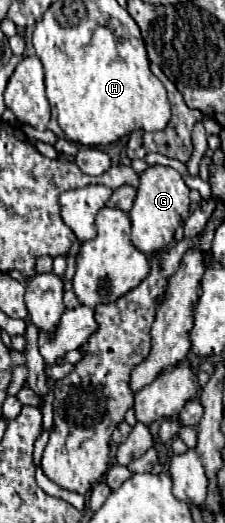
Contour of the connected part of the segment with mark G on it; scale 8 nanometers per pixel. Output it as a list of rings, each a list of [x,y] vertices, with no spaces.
[[[164,165],[148,167],[140,175],[140,185],[138,185],[138,193],[134,199],[134,207],[128,213],[132,221],[132,233],[130,233],[132,245],[146,255],[160,251],[164,245],[168,245],[176,229],[188,217],[188,207],[190,207],[188,195],[190,195],[190,189],[178,171],[174,171],[172,167],[164,167]]]

